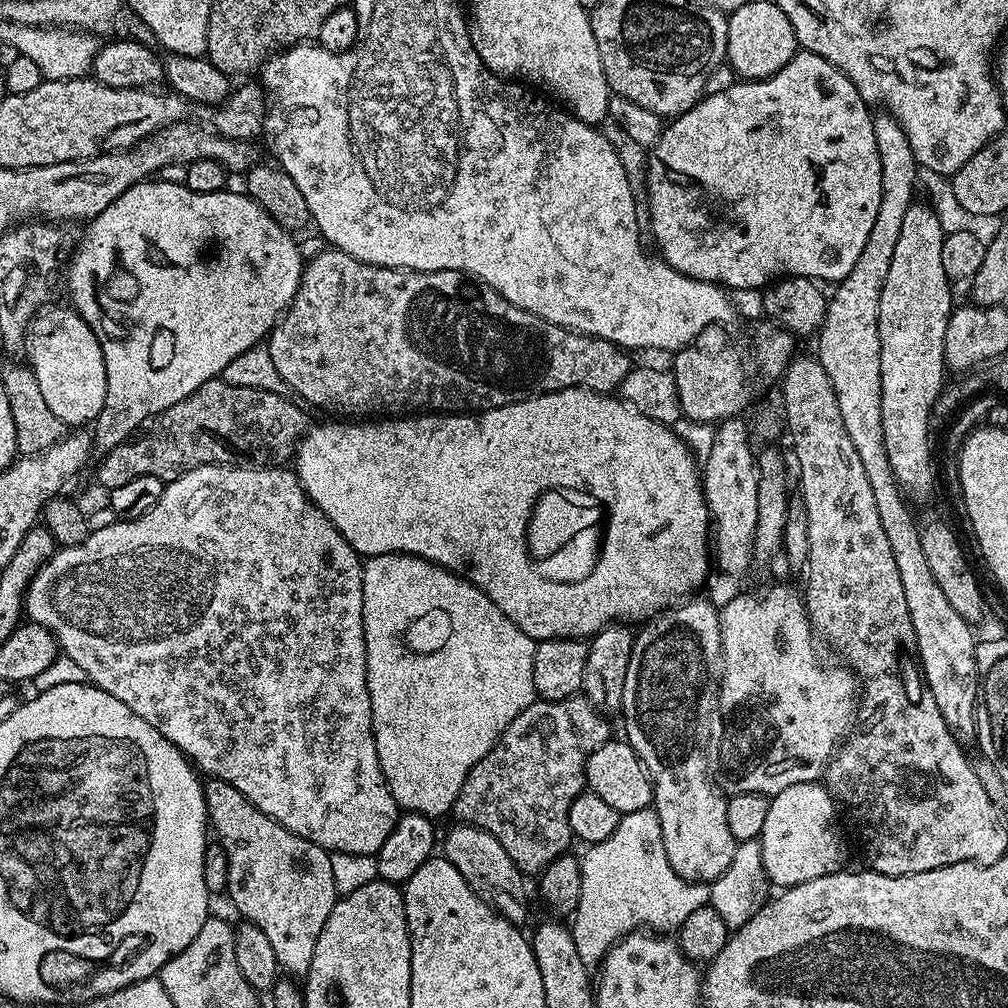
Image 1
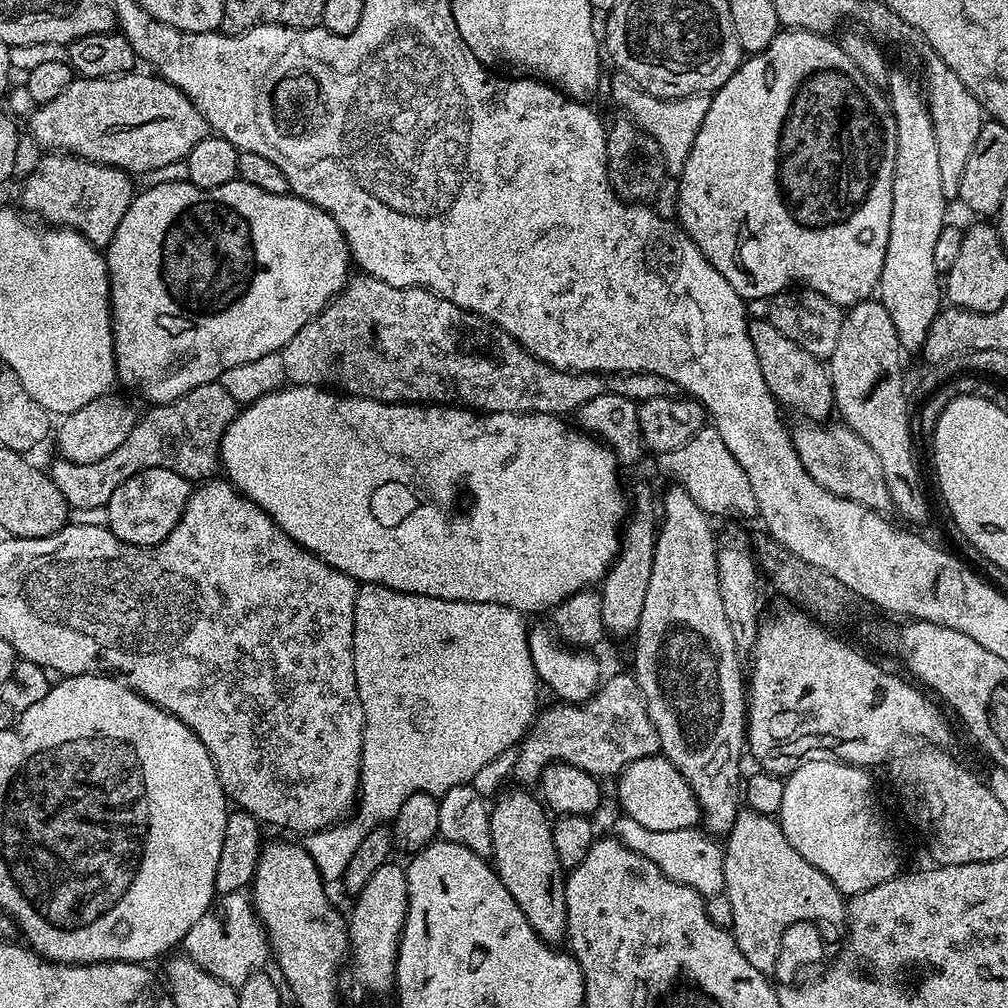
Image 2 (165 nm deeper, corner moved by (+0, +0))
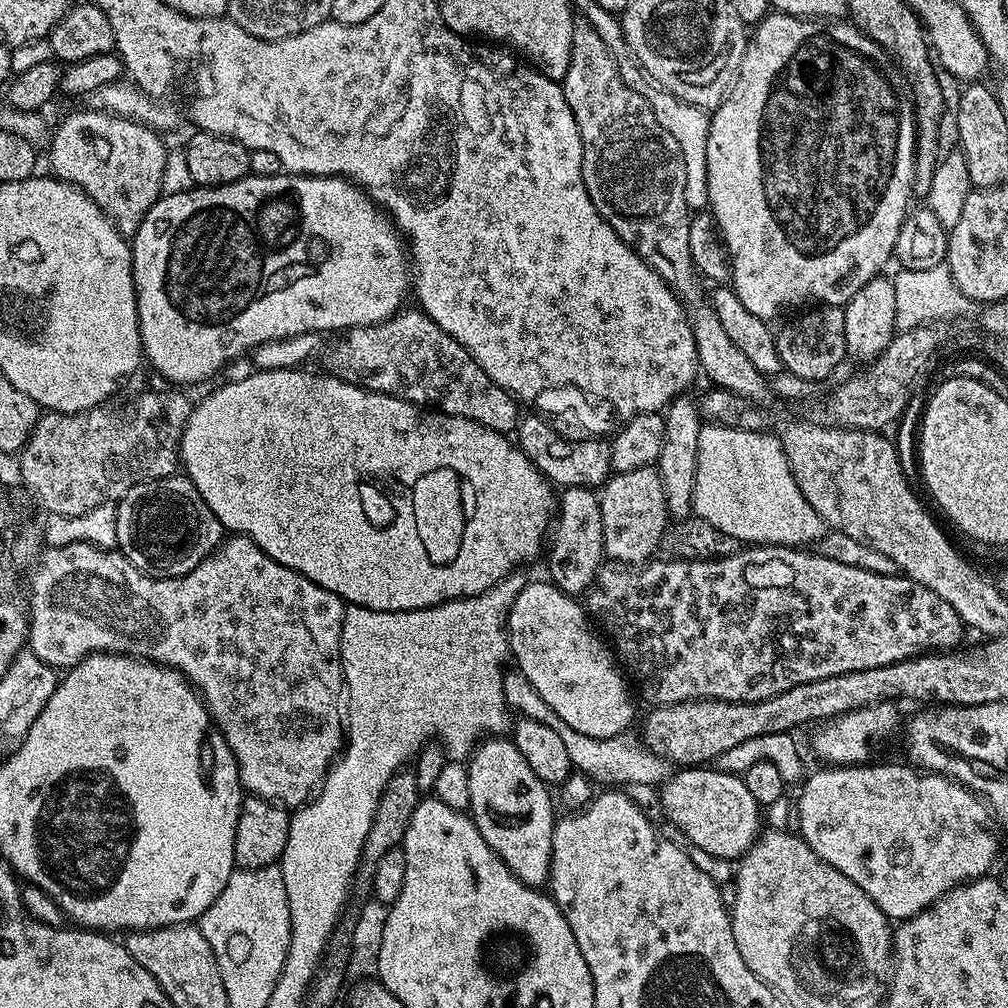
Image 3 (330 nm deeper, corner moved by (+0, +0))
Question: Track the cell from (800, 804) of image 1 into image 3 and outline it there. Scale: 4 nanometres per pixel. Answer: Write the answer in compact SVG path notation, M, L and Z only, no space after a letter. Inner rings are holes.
M876 763L824 766L821 767L821 772L816 772L813 776L811 773L799 789L801 792L800 829L798 832L810 846L810 850L814 850L814 854L818 854L818 858L822 858L822 862L834 866L834 870L842 870L842 874L846 874L846 878L850 878L850 882L854 882L854 886L862 886L862 890L866 890L866 894L870 894L872 901L887 914L889 921L899 922L908 920L911 916L917 916L919 912L929 908L935 900L942 898L950 889L957 888L959 884L966 884L969 880L978 880L982 876L989 875L993 871L991 869L992 859L995 858L1000 844L996 841L995 834L988 829L990 809L987 803L966 786L950 779L949 776L939 776L937 772L917 770L907 763L905 763L906 765Z

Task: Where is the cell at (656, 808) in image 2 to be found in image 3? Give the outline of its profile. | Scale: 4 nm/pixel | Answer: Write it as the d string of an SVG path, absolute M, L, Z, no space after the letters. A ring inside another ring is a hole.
M684 766L673 771L663 781L660 790L660 804L664 807L669 822L689 840L688 844L691 847L706 850L707 853L717 855L718 858L731 862L739 861L740 857L750 850L750 846L762 831L760 825L762 805L754 799L750 790L746 790L743 775L725 772L716 766Z

